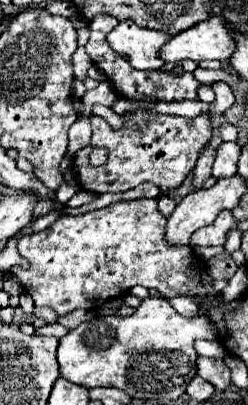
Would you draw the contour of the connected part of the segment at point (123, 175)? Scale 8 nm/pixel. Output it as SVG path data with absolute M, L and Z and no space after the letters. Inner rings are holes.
M138 109L134 113L124 113L122 117L124 117L124 125L118 131L112 131L112 127L102 117L94 115L90 119L90 123L92 123L92 143L90 143L90 147L80 149L74 155L74 163L72 163L72 171L78 179L78 185L84 191L90 191L90 193L96 193L96 195L100 195L100 193L120 193L120 191L128 191L128 189L138 187L140 183L150 181L156 187L160 187L160 195L168 195L168 193L172 193L174 189L178 189L182 185L182 181L188 177L188 173L192 173L200 149L212 137L210 115L198 115L196 119L188 119L188 117L162 115L162 113L156 113L156 111L148 113L148 109ZM92 147L106 147L110 151L108 161L102 167L92 167L88 163L88 153L90 153Z

